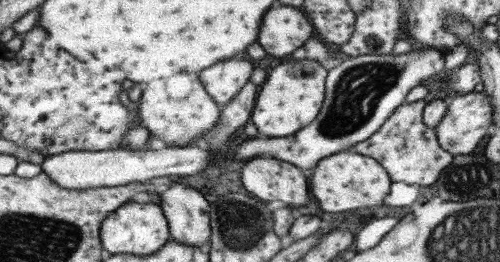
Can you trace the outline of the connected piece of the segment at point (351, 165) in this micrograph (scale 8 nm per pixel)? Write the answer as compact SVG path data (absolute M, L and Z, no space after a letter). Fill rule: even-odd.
M352 151L351 154L335 154L333 158L325 158L325 162L317 166L311 182L313 194L319 198L321 206L327 212L345 212L365 206L379 206L387 196L391 184L385 170L375 160Z

